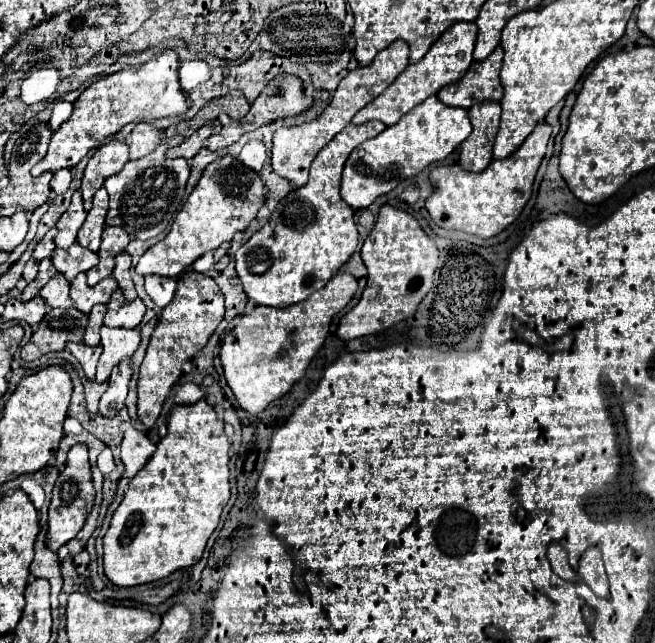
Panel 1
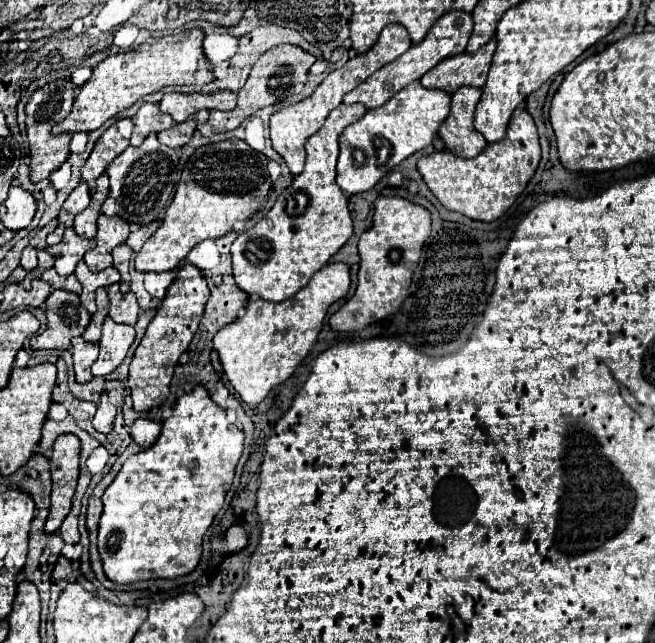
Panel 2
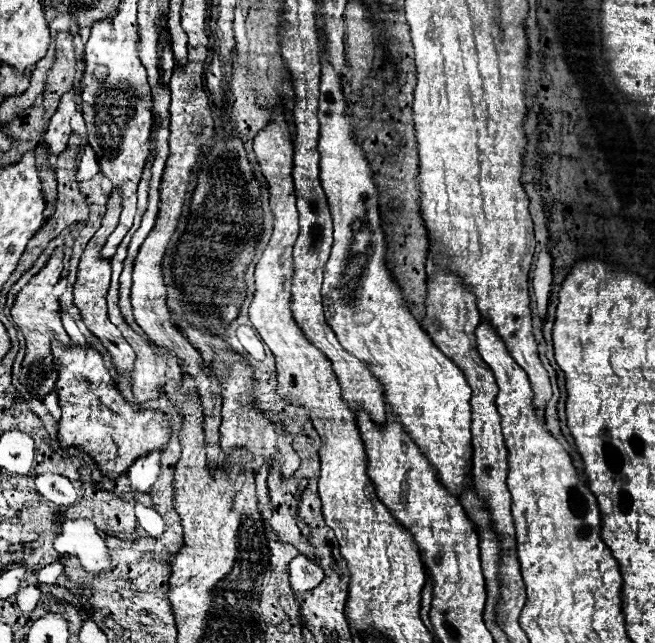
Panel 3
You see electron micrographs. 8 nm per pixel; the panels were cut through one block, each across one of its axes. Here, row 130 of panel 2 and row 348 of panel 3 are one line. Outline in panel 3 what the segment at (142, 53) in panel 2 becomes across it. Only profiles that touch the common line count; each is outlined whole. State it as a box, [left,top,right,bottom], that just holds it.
[52,344,170,480]

